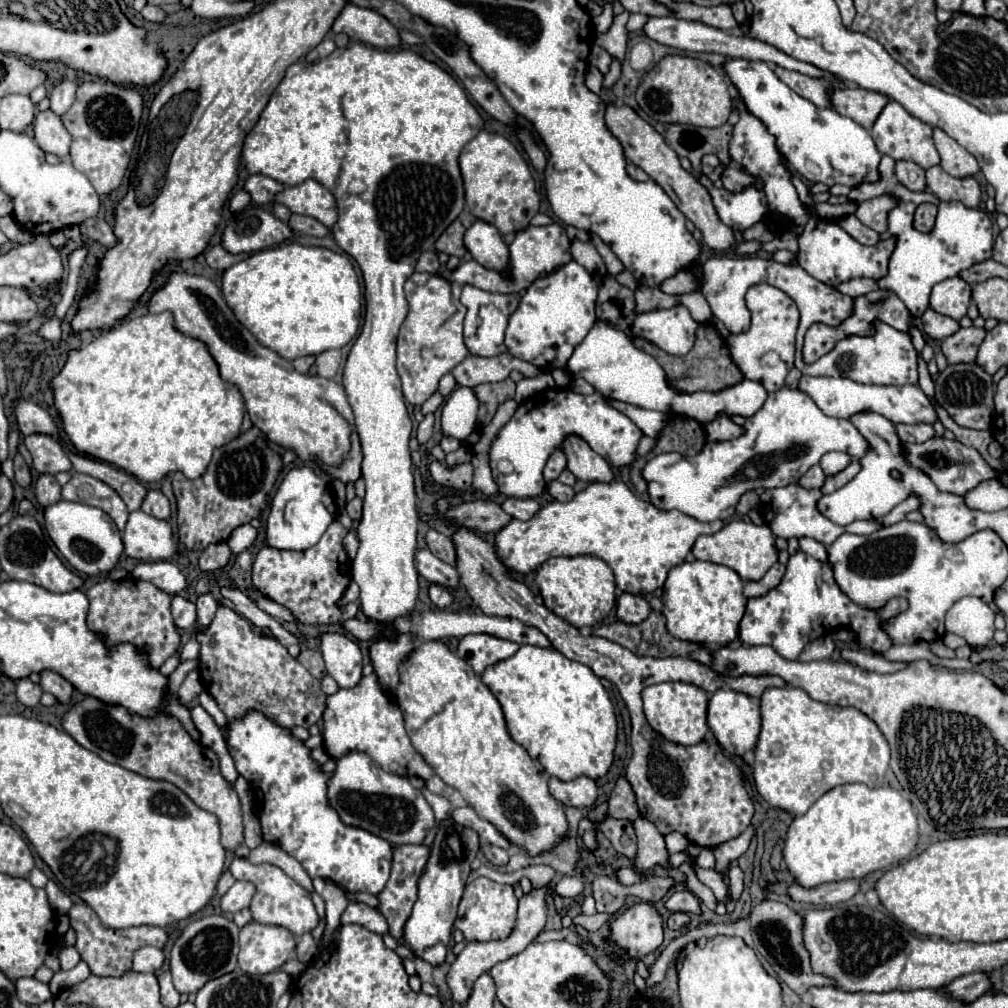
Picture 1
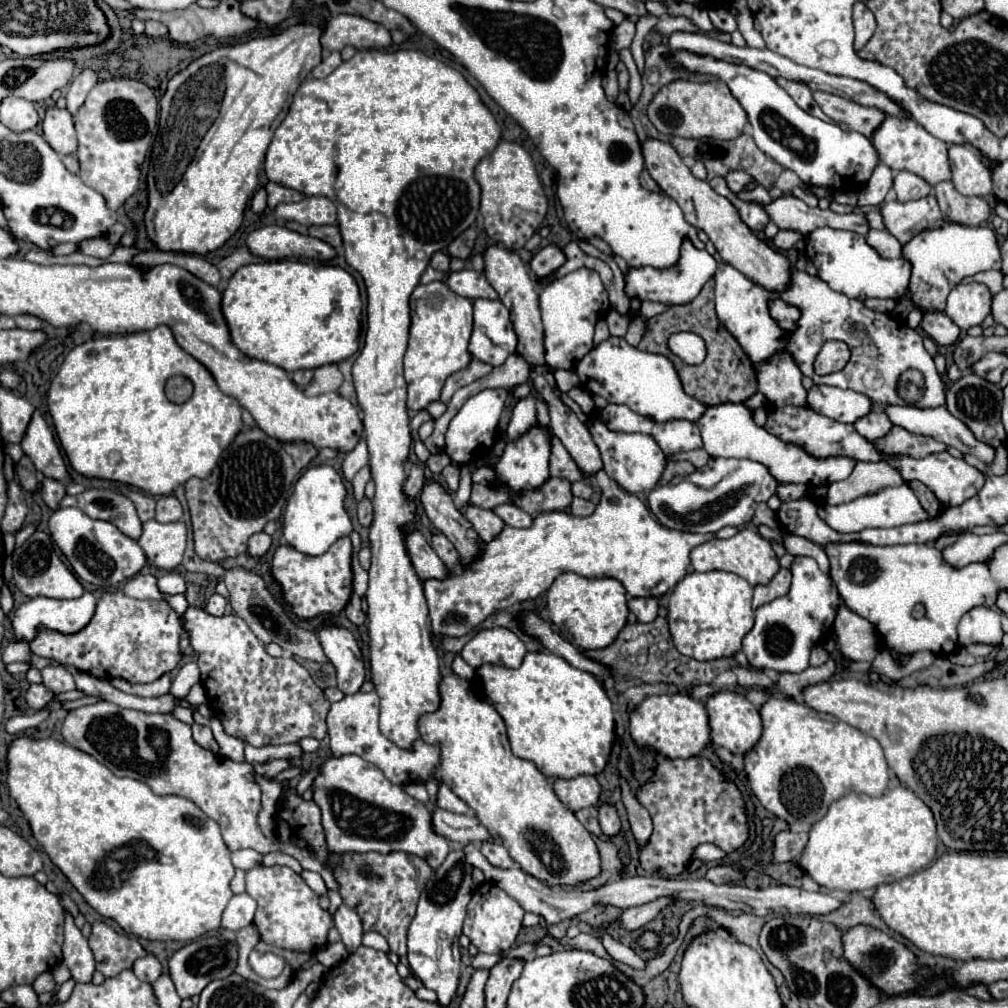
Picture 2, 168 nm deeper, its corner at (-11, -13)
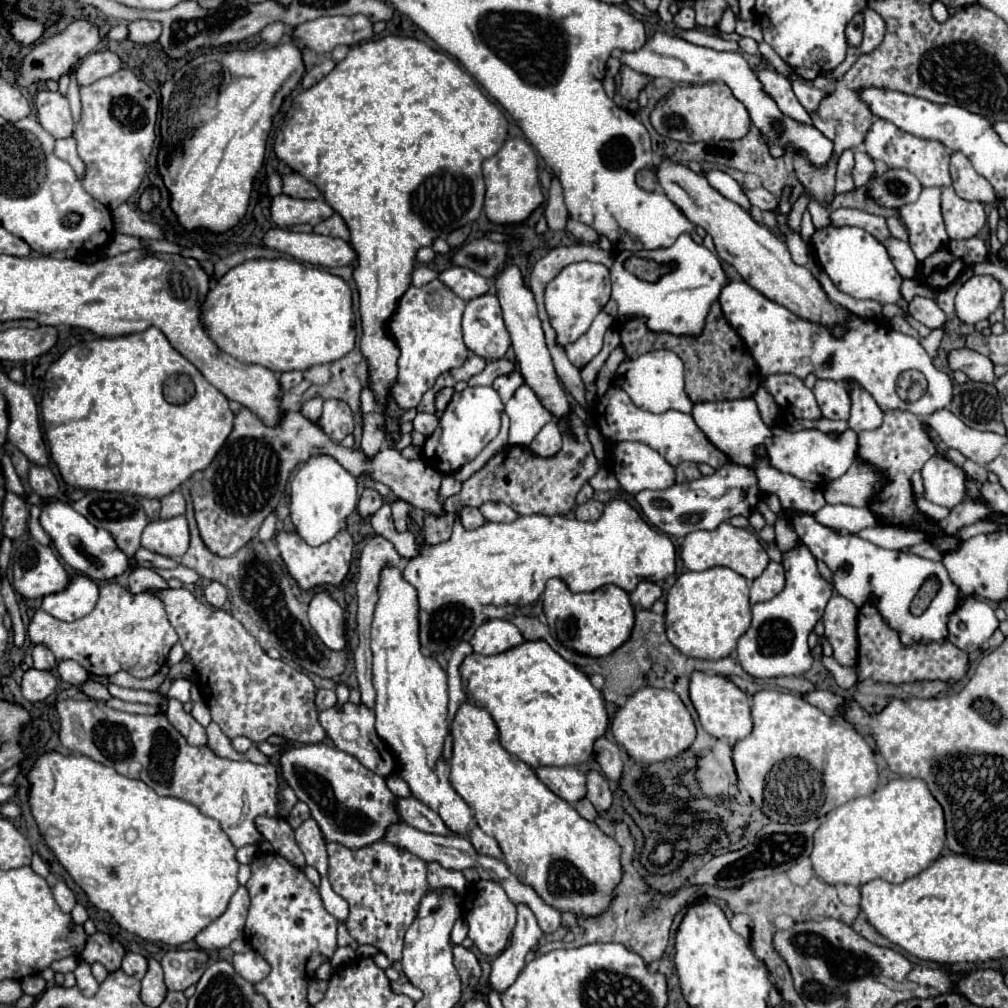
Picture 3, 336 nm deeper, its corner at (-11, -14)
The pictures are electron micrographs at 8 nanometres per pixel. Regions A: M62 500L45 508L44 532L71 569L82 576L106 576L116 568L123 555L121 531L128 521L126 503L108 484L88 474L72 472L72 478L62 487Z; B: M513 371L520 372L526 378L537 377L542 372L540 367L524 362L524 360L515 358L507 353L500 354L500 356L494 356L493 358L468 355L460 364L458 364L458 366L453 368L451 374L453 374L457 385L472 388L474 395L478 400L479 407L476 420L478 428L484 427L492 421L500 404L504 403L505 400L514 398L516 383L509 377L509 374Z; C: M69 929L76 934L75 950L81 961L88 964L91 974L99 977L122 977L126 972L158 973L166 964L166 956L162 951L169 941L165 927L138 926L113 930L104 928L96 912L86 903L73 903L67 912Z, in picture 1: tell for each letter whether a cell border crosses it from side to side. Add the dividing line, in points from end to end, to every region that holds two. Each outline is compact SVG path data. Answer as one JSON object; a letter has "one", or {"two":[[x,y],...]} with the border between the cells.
{"A":{"two":[[62,499],[99,507],[120,531]]},"B":{"two":[[508,377],[500,381],[480,383],[472,388]]},"C":{"two":[[161,949],[151,945],[140,947],[133,954],[132,970]]}}

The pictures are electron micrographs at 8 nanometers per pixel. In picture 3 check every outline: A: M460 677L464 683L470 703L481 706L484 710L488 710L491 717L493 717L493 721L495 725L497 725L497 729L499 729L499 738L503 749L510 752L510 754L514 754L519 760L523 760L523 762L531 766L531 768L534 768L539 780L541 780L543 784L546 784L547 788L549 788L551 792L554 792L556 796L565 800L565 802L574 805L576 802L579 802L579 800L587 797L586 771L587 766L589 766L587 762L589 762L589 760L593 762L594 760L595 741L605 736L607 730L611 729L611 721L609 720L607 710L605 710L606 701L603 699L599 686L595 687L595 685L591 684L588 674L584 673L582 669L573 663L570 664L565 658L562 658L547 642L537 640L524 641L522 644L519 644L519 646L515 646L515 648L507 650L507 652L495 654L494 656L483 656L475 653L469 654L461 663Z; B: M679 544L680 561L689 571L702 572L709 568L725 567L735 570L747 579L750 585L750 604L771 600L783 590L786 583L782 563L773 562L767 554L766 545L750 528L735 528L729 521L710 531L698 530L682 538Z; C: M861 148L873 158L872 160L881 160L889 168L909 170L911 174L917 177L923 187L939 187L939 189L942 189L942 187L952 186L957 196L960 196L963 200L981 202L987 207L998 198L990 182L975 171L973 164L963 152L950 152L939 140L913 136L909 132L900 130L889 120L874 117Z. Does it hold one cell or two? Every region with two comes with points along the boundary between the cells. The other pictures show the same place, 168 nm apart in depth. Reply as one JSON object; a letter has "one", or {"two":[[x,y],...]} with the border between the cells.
{"A":{"two":[[586,768],[574,765],[545,765],[535,769]]},"B":{"two":[[771,561],[761,573],[749,584]]},"C":{"two":[[951,152],[949,154],[949,175],[952,185]]}}

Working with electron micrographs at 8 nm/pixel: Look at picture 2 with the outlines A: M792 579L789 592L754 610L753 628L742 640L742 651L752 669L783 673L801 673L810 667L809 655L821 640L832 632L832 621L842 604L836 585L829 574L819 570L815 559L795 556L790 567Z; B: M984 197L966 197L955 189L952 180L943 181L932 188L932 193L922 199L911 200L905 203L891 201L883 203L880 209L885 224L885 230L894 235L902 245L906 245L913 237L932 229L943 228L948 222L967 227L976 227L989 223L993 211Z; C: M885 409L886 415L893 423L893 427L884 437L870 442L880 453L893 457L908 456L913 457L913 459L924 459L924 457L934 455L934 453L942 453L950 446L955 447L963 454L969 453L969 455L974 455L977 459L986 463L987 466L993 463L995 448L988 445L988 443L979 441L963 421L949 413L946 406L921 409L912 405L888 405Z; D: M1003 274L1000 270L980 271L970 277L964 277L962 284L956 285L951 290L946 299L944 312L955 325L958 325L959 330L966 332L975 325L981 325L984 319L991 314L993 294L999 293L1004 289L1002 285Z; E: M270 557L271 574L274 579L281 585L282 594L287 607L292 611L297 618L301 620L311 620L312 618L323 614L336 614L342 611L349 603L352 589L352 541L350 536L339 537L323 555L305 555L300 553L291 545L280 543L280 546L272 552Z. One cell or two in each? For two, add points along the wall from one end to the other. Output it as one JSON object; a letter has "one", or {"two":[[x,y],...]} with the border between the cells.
{"A":"one","B":{"two":[[932,192],[937,199],[943,216],[948,221]]},"C":{"two":[[893,425],[902,426],[917,434],[931,436],[947,446]]},"D":{"two":[[962,284],[966,282],[982,282],[992,294]]},"E":"one"}

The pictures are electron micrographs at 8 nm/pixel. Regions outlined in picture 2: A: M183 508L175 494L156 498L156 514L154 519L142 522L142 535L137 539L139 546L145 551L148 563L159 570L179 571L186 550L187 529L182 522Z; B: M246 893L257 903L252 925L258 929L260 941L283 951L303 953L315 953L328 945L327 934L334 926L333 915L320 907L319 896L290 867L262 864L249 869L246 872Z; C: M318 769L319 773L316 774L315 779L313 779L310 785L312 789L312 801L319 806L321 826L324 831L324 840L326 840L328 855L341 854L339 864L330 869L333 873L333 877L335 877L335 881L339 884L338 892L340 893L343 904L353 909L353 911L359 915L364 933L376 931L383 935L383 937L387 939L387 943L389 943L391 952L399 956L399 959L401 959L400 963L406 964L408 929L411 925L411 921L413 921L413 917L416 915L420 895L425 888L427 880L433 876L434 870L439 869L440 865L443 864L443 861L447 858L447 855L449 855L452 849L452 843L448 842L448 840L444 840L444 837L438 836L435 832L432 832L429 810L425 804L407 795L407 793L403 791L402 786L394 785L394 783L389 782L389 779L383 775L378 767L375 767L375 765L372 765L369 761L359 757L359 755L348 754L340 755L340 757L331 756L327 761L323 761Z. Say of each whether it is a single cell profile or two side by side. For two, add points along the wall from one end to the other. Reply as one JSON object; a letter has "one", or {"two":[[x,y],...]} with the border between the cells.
{"A":{"two":[[154,519],[160,522],[181,520]]},"B":"one","C":{"two":[[341,854],[346,851],[383,853],[403,850],[417,854],[433,870]]}}

